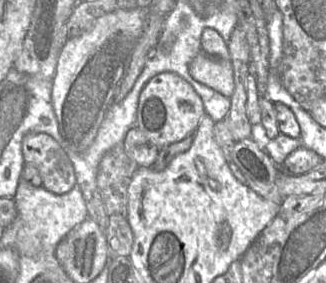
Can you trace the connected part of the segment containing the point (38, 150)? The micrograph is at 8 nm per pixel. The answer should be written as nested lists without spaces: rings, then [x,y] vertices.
[[[31,133],[22,143],[24,161],[38,169],[42,187],[55,194],[68,193],[76,185],[72,161],[50,135]]]

